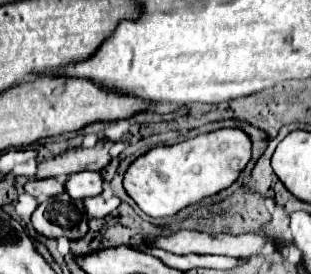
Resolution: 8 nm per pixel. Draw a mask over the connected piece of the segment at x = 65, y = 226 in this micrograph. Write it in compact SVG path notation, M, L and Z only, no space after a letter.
M67 193L45 199L35 209L31 223L45 237L79 239L87 233L87 213L83 201L71 199Z

